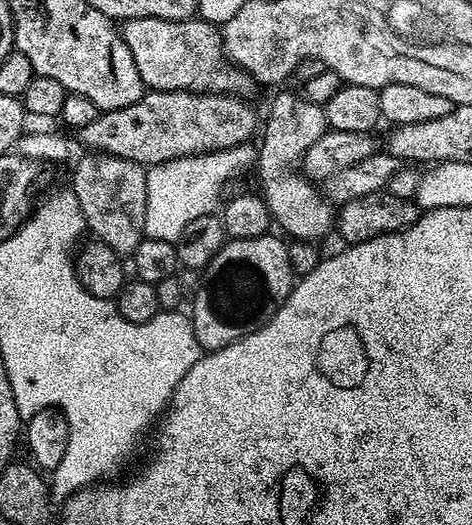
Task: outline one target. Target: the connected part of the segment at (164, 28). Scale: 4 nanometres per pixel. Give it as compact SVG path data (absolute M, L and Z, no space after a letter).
M136 18L125 21L120 31L122 41L128 50L132 50L136 70L140 70L140 78L147 89L156 92L224 92L243 98L250 98L256 89L256 81L243 68L237 68L227 60L221 31L206 20Z

